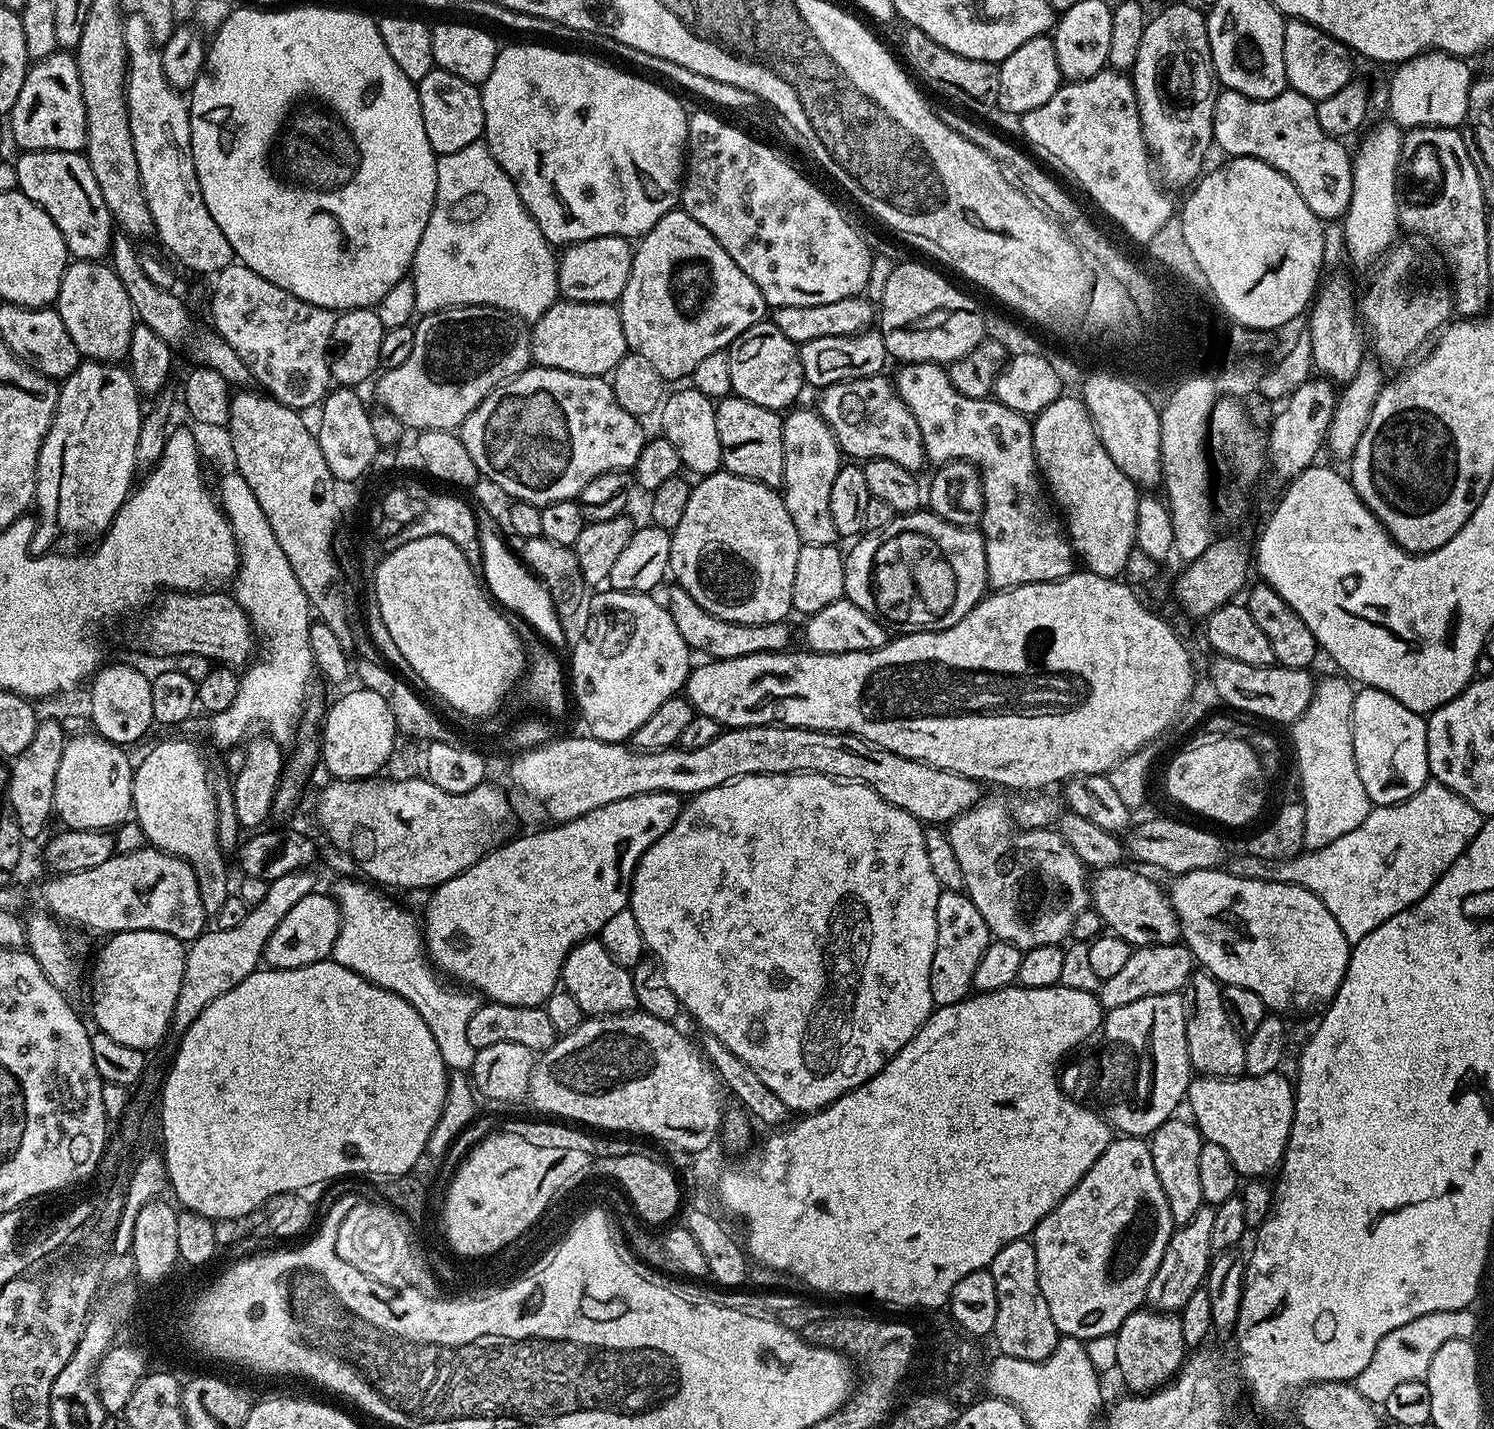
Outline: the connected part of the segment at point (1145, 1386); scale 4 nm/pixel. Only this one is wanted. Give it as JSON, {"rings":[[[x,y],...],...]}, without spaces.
{"rings":[[[1137,1310],[1127,1316],[1114,1334],[1116,1340],[1116,1368],[1124,1379],[1127,1391],[1147,1394],[1163,1388],[1181,1368],[1186,1359],[1186,1345],[1182,1338],[1179,1315],[1155,1310]]]}

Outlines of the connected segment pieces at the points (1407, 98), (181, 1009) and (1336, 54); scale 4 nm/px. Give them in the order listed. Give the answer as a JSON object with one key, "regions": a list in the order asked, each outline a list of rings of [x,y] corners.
{"regions":[[[[1424,52],[1420,56],[1415,56],[1406,61],[1405,64],[1395,65],[1392,81],[1386,84],[1388,90],[1388,102],[1386,105],[1387,115],[1401,130],[1411,130],[1413,128],[1455,128],[1459,129],[1468,119],[1468,95],[1472,89],[1474,73],[1467,68],[1465,61],[1458,56],[1451,56],[1448,52]]],[[[305,870],[274,878],[266,890],[266,898],[249,907],[246,918],[242,918],[239,926],[234,926],[231,930],[206,930],[187,945],[185,973],[182,975],[182,986],[174,1003],[171,1020],[171,1027],[175,1030],[177,1028],[177,1033],[184,1033],[194,1022],[194,1018],[198,1018],[198,1014],[202,1014],[202,1010],[206,1010],[206,1006],[214,1002],[214,998],[222,998],[226,990],[234,990],[238,982],[242,982],[251,972],[261,967],[264,947],[270,934],[274,934],[274,926],[278,926],[278,922],[286,918],[293,906],[306,898],[306,894],[317,891],[318,884],[312,874],[311,871]]],[[[1285,19],[1282,54],[1286,62],[1288,88],[1313,102],[1330,98],[1330,94],[1336,94],[1354,78],[1353,53],[1344,44],[1339,44],[1333,36],[1327,36],[1305,20]]]]}

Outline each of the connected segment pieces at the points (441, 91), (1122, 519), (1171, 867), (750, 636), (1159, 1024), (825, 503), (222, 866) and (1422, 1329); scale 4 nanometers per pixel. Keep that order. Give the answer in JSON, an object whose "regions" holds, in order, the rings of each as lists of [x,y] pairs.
{"regions":[[[[433,66],[430,74],[416,84],[416,93],[422,106],[422,126],[426,126],[426,138],[430,138],[437,157],[454,154],[454,150],[462,150],[462,146],[475,144],[483,137],[484,111],[477,85],[458,78],[458,74],[450,74],[450,70]]],[[[1062,394],[1050,402],[1032,420],[1036,464],[1066,521],[1068,538],[1079,563],[1081,560],[1081,565],[1094,574],[1116,578],[1123,573],[1136,543],[1138,488],[1106,454],[1083,399],[1068,395]]],[[[1144,820],[1138,824],[1129,827],[1122,836],[1125,853],[1129,857],[1133,856],[1137,865],[1149,864],[1152,868],[1161,868],[1164,872],[1172,872],[1173,877],[1178,877],[1194,870],[1219,868],[1225,863],[1223,842],[1204,828],[1183,824],[1180,820]]],[[[672,586],[666,599],[666,607],[670,618],[674,618],[674,626],[678,626],[678,634],[682,634],[682,642],[686,642],[693,653],[705,652],[705,657],[713,660],[726,658],[742,658],[746,654],[762,654],[763,652],[783,652],[789,647],[788,639],[792,632],[784,620],[766,622],[765,624],[739,624],[718,618],[710,614],[684,588]]],[[[1171,992],[1147,996],[1126,1006],[1107,1009],[1102,1016],[1102,1036],[1117,1040],[1117,1045],[1127,1046],[1136,1060],[1134,1093],[1140,1105],[1125,1114],[1119,1131],[1125,1136],[1151,1137],[1158,1126],[1177,1115],[1176,1107],[1185,1103],[1188,1087],[1194,1079],[1190,1054],[1186,1050],[1183,995]]],[[[811,407],[789,411],[782,426],[784,451],[784,505],[798,530],[801,544],[836,544],[834,518],[830,514],[830,489],[842,466],[842,453],[830,426]]],[[[172,738],[158,743],[133,771],[132,801],[135,819],[142,826],[149,843],[161,852],[182,857],[195,872],[198,879],[199,900],[205,917],[214,918],[226,898],[231,896],[230,874],[227,855],[221,850],[217,838],[216,794],[208,770],[199,750],[188,740]]],[[[1459,1308],[1449,1312],[1426,1314],[1422,1318],[1414,1318],[1414,1322],[1406,1322],[1406,1326],[1398,1326],[1398,1330],[1390,1330],[1382,1342],[1374,1350],[1370,1363],[1362,1374],[1354,1381],[1358,1394],[1369,1400],[1371,1396],[1381,1396],[1383,1400],[1390,1394],[1398,1382],[1414,1382],[1424,1380],[1430,1370],[1430,1361],[1434,1358],[1434,1350],[1442,1346],[1442,1342],[1451,1340],[1467,1340],[1477,1335],[1478,1316],[1468,1308]]]]}

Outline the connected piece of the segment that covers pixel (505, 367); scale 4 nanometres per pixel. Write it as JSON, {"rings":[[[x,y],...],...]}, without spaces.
{"rings":[[[446,308],[442,312],[421,315],[419,320],[420,324],[415,325],[414,351],[410,353],[410,358],[406,358],[402,366],[387,369],[384,377],[381,375],[375,381],[379,407],[394,414],[394,418],[401,420],[405,429],[416,432],[459,429],[478,402],[490,394],[490,390],[519,372],[525,372],[533,363],[529,325],[519,316],[511,316],[500,308]]]}

